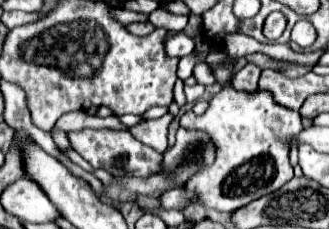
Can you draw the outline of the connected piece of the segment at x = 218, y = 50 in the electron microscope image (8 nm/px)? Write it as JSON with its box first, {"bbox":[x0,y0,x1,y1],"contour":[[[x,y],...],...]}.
{"bbox":[160,44,300,212],"contour":[[[214,44],[210,54],[206,56],[208,66],[222,90],[210,100],[208,110],[204,114],[194,114],[192,110],[184,112],[180,118],[180,126],[186,128],[202,128],[214,138],[218,146],[218,154],[214,166],[202,170],[186,184],[186,190],[170,190],[160,198],[160,210],[182,210],[188,206],[204,206],[222,212],[234,212],[252,200],[258,200],[278,188],[282,188],[290,178],[294,178],[292,166],[288,162],[288,146],[282,140],[292,140],[300,130],[300,112],[290,110],[274,100],[268,90],[256,88],[254,92],[236,90],[232,86],[236,58],[232,58],[224,46]]]}

